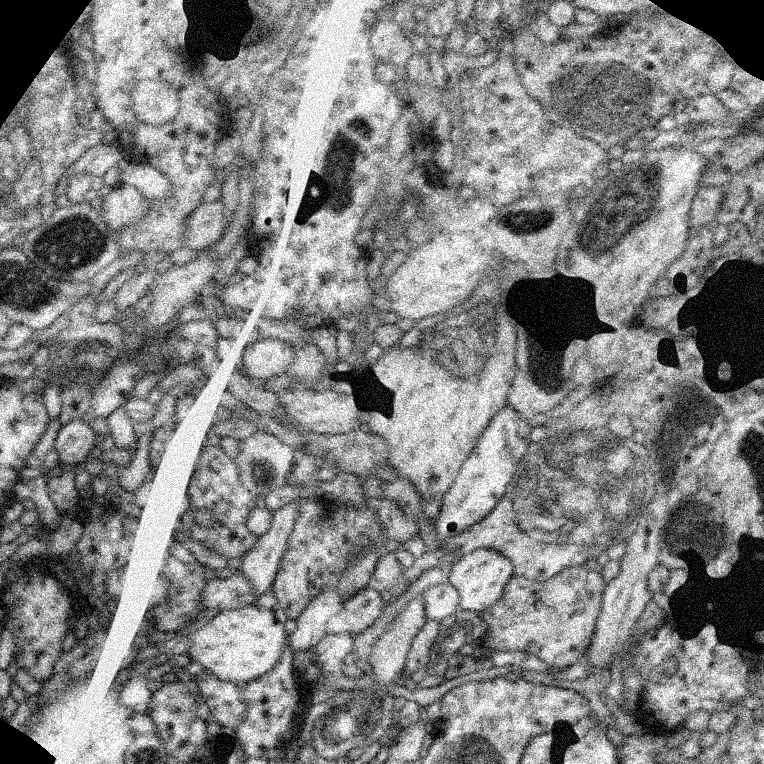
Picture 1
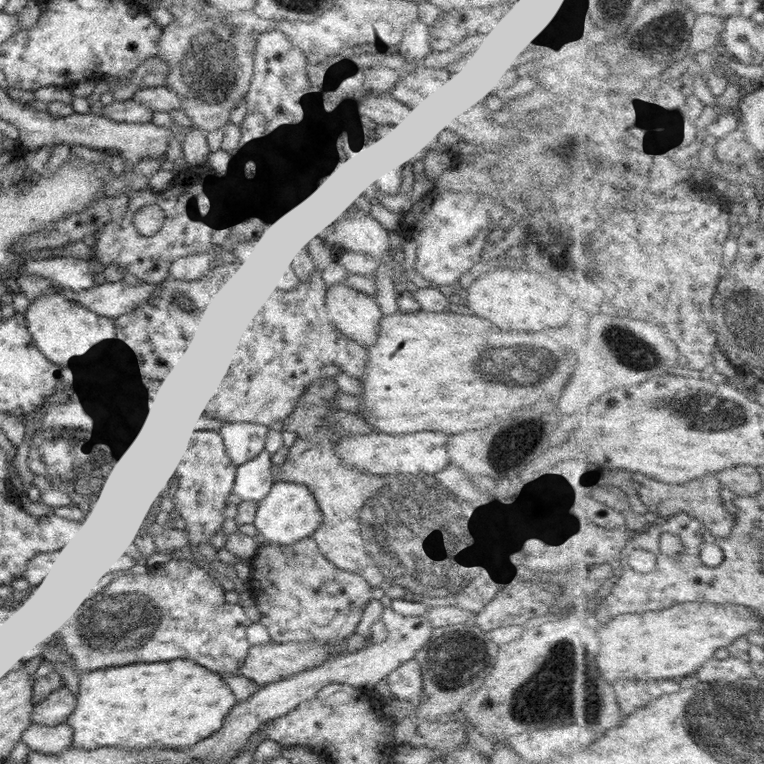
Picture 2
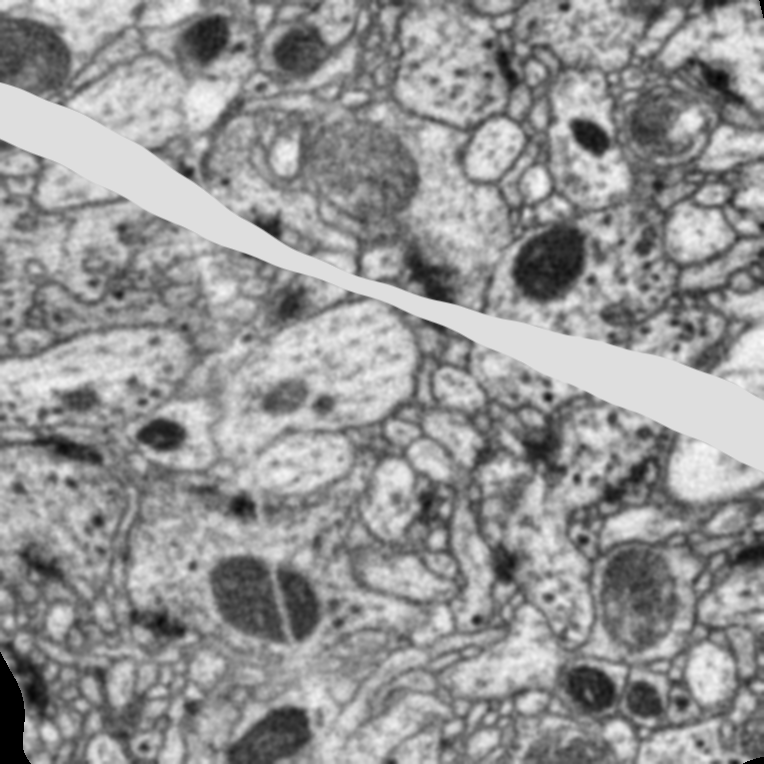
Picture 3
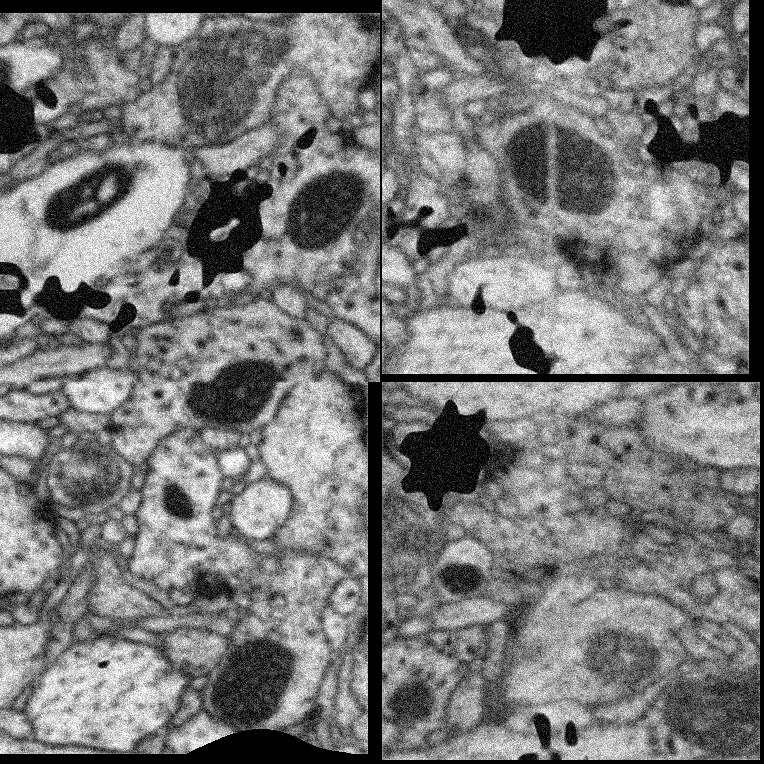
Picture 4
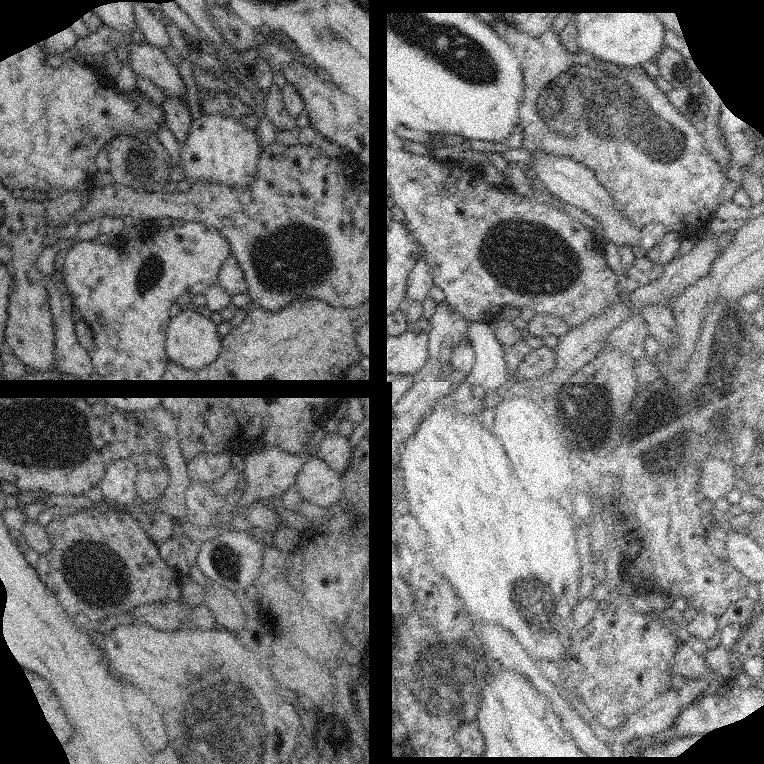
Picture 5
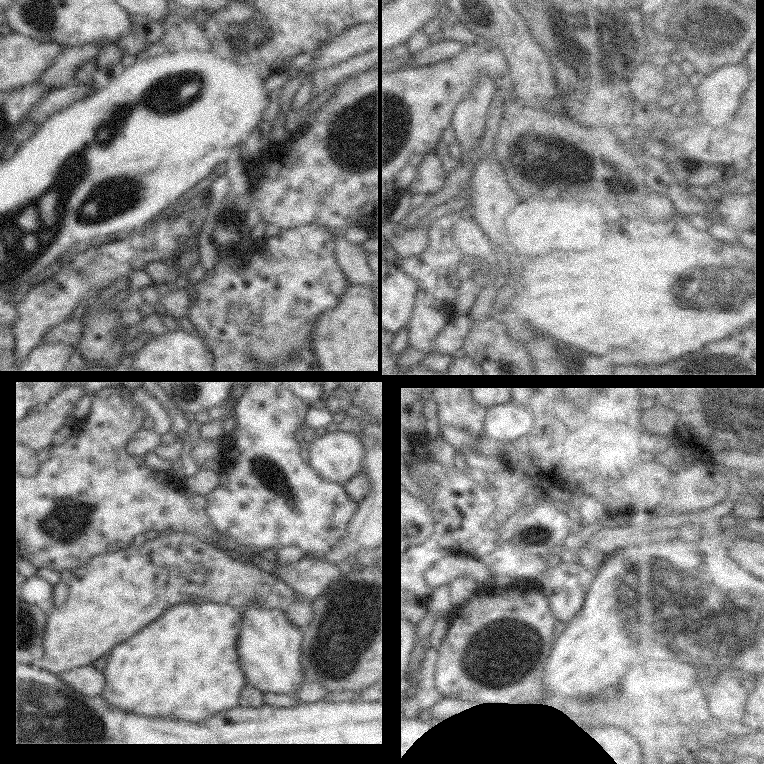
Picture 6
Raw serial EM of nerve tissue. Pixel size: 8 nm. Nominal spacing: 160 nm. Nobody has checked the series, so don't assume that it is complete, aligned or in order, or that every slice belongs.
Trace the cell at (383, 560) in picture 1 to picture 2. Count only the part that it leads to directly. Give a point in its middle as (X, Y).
(243, 442)

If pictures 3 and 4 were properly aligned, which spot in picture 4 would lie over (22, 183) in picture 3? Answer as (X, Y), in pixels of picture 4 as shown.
(705, 633)

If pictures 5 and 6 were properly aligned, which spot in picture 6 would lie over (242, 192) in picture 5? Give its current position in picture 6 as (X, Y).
(207, 352)

